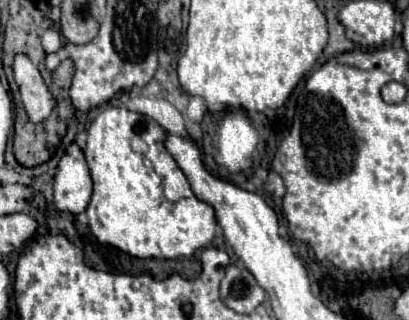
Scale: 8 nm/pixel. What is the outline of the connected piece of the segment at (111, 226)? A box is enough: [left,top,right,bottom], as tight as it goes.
[84,106,216,259]

